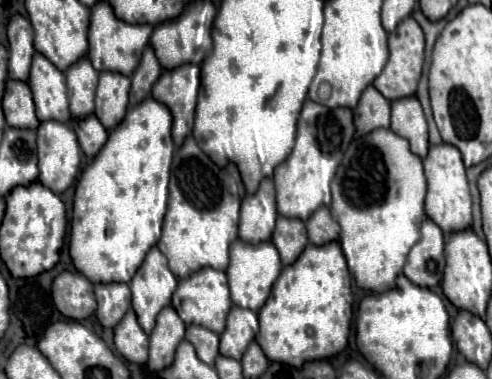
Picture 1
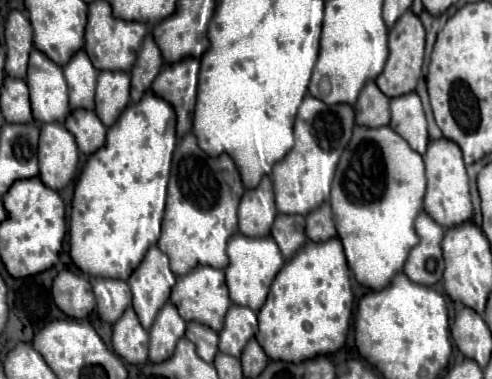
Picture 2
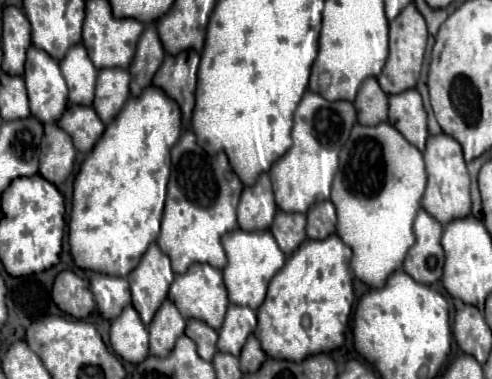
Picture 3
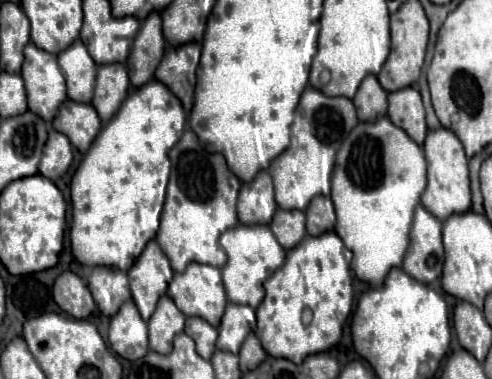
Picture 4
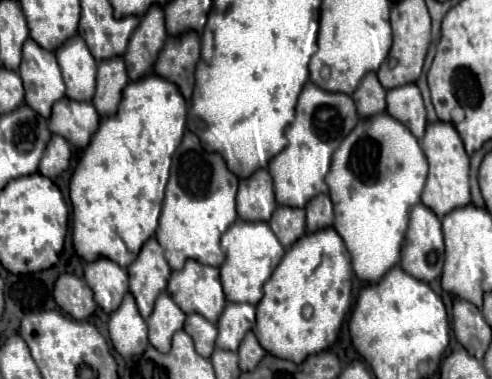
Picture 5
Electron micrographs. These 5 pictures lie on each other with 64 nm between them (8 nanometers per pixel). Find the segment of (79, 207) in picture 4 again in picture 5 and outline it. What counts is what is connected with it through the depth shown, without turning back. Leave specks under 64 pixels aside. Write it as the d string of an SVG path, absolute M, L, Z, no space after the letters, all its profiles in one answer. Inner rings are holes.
M152 74L148 80L138 80L124 88L124 96L116 114L102 118L96 136L92 136L84 150L72 180L70 180L70 202L72 202L72 242L76 254L86 260L108 258L122 268L128 268L138 256L142 244L150 240L158 228L158 216L162 210L164 188L170 172L170 156L182 140L186 130L186 100L180 96L174 84Z

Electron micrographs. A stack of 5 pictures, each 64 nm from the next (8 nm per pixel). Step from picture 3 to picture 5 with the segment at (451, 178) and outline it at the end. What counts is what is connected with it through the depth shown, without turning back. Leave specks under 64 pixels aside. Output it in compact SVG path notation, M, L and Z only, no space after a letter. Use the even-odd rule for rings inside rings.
M444 122L428 124L426 136L422 140L422 150L430 164L428 180L426 180L424 194L422 194L422 204L428 206L438 218L444 218L448 212L452 212L456 208L464 208L464 204L470 204L470 158L464 152L464 144L462 144L456 128L452 128L452 124L444 124Z

